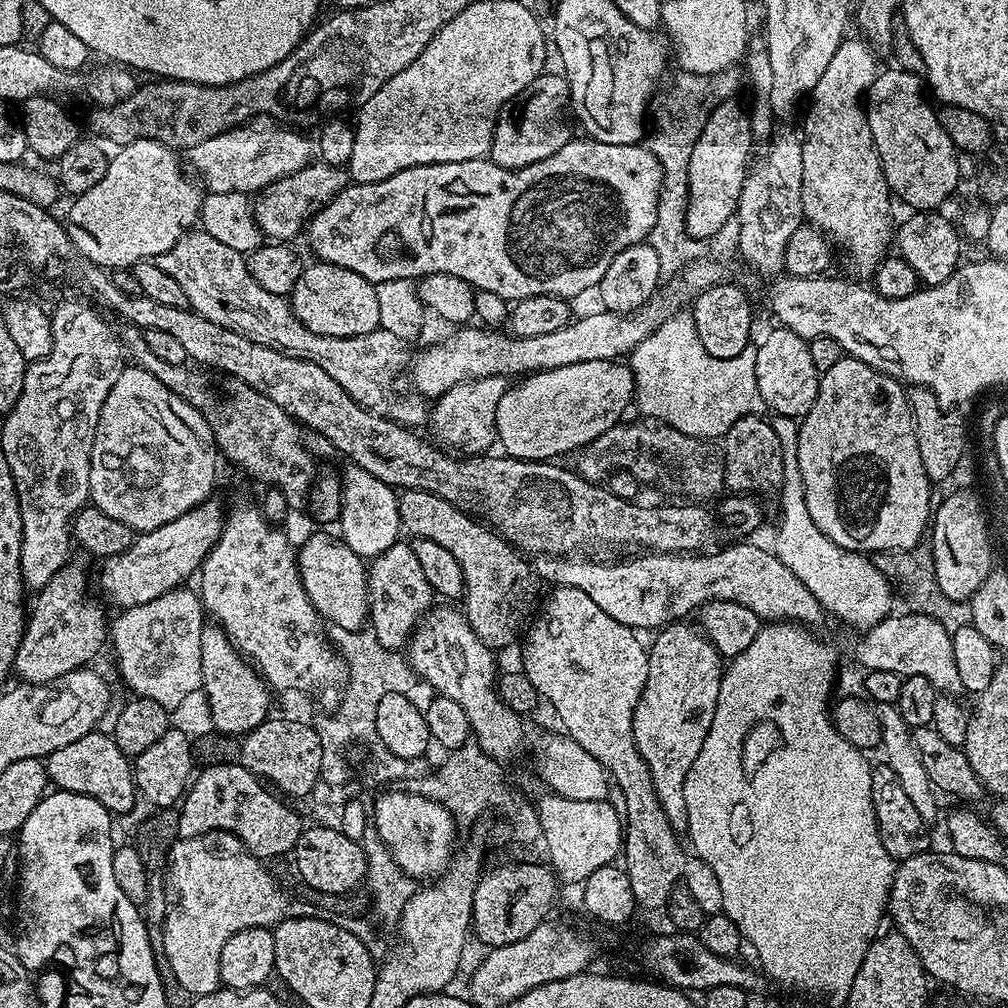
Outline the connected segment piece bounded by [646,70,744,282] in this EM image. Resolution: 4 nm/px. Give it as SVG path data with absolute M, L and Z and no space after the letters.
M679 71L678 76L671 82L670 86L663 91L657 91L649 101L649 113L654 118L654 132L649 133L646 140L646 146L658 158L659 164L663 170L663 184L660 187L658 210L656 211L655 224L651 228L648 235L647 243L658 255L659 274L663 281L671 281L679 276L685 268L696 263L704 255L705 243L693 236L685 230L685 214L689 204L689 168L690 157L694 150L694 145L702 132L706 118L718 107L722 102L733 99L737 94L740 86L742 88L744 78L743 75L727 76L725 72L706 74L688 73Z

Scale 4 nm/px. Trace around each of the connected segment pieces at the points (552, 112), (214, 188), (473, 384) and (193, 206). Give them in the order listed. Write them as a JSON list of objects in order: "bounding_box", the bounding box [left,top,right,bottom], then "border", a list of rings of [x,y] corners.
[{"bounding_box":[491,70,574,168],"border":[[[548,70],[543,76],[534,78],[534,82],[530,82],[530,86],[526,86],[526,90],[521,96],[514,97],[500,112],[492,139],[491,160],[503,168],[525,168],[534,162],[542,162],[542,158],[550,158],[550,154],[558,154],[558,150],[562,150],[562,146],[566,146],[574,136],[571,126],[568,125],[571,99],[568,81],[563,75],[555,76],[552,70]]]},{"bounding_box":[186,116,314,194],"border":[[[258,116],[239,128],[226,130],[226,134],[210,138],[210,142],[198,142],[198,146],[187,149],[186,164],[193,173],[196,171],[200,175],[199,183],[208,192],[259,194],[278,178],[313,163],[314,144],[304,136],[307,135],[303,131],[277,124],[268,116]]]},{"bounding_box":[430,376,510,454],"border":[[[487,376],[477,380],[467,380],[438,397],[430,410],[430,429],[441,440],[441,445],[460,454],[484,454],[491,444],[497,443],[496,411],[498,398],[510,387],[509,381],[502,376]]]},{"bounding_box":[66,140,202,270],"border":[[[135,140],[134,142],[123,145],[123,147],[117,152],[120,153],[118,153],[116,157],[113,155],[108,161],[108,169],[106,170],[105,177],[102,178],[96,186],[91,187],[90,190],[86,190],[85,193],[75,197],[75,199],[71,201],[73,204],[68,208],[68,220],[66,219],[68,237],[71,238],[73,246],[76,247],[87,260],[94,262],[100,268],[105,270],[115,270],[118,268],[131,269],[133,264],[148,262],[153,258],[158,258],[162,254],[166,254],[166,250],[170,250],[175,244],[177,244],[178,241],[186,235],[189,229],[199,221],[200,202],[202,199],[201,189],[197,187],[195,183],[192,185],[191,182],[188,181],[189,173],[186,171],[185,165],[182,163],[181,157],[179,160],[179,158],[176,157],[179,155],[177,155],[173,149],[167,148],[162,142],[158,142],[157,140]]]}]

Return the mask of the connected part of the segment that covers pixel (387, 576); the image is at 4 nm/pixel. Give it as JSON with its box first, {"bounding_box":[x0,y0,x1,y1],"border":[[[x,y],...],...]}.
{"bounding_box":[367,542,434,650],"border":[[[397,542],[392,548],[373,559],[367,565],[368,569],[368,620],[371,635],[376,635],[375,643],[381,648],[400,650],[408,643],[412,633],[416,631],[416,625],[423,620],[425,614],[433,607],[434,593],[430,582],[426,582],[426,573],[418,562],[418,557],[414,555],[414,550],[407,543]]]}

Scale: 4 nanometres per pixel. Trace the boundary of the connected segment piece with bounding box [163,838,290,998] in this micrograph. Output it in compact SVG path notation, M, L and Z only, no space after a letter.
M177 838L172 847L172 853L168 855L168 863L170 865L171 883L172 880L176 883L176 896L174 892L174 903L168 909L168 917L164 919L164 953L174 970L174 978L178 978L178 982L182 982L182 986L186 986L186 990L190 995L194 998L205 996L221 987L220 959L222 958L222 946L226 946L226 942L230 942L230 938L234 938L234 934L238 934L238 930L272 928L279 924L290 912L290 909L288 909L288 896L276 885L275 878L264 869L265 861L261 857L250 854L248 856L236 856L236 860L220 860L220 856L212 857L208 852L204 852L204 847L199 838Z

